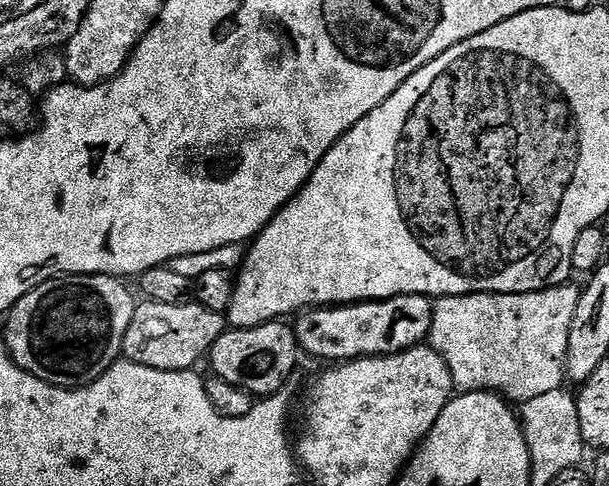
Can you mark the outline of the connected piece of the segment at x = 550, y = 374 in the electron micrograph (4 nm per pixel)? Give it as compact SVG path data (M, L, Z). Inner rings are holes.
M563 285L519 295L492 295L482 291L478 295L441 296L434 303L429 346L435 347L444 357L459 392L492 391L521 405L532 397L552 393L552 389L567 382L568 341L579 294L577 286Z

